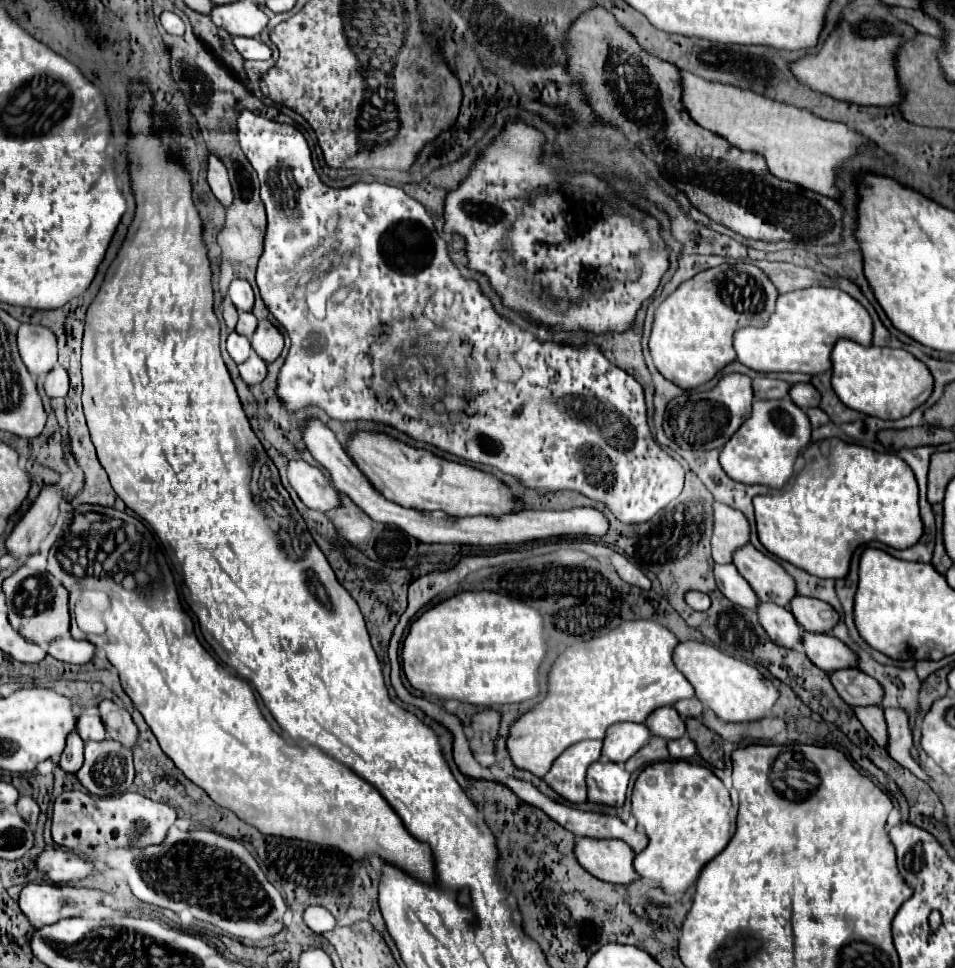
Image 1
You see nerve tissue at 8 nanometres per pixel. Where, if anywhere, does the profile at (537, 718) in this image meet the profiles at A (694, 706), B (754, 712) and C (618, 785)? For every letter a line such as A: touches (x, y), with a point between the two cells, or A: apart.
A: touches (683, 698)
B: touches (679, 670)
C: touches (585, 777)

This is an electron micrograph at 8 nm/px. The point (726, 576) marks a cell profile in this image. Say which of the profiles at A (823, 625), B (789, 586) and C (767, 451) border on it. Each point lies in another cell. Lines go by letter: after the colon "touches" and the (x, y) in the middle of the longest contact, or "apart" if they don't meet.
A: apart
B: touches (747, 582)
C: apart

